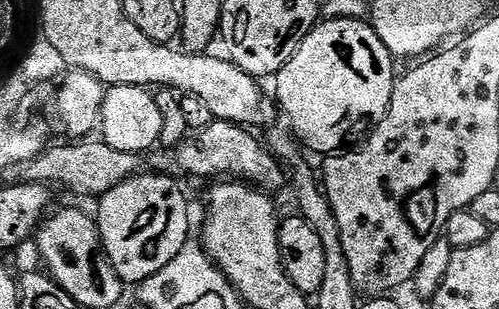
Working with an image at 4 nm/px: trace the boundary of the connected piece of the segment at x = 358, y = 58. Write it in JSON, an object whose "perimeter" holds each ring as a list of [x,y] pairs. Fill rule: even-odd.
{"perimeter":[[[325,19],[318,22],[311,33],[303,37],[291,61],[287,61],[287,65],[283,65],[275,77],[277,103],[285,114],[284,122],[308,150],[310,147],[318,151],[318,156],[340,152],[356,131],[368,132],[387,113],[395,82],[393,63],[394,55],[389,52],[387,45],[383,45],[379,33],[375,33],[375,29],[365,19]]]}

